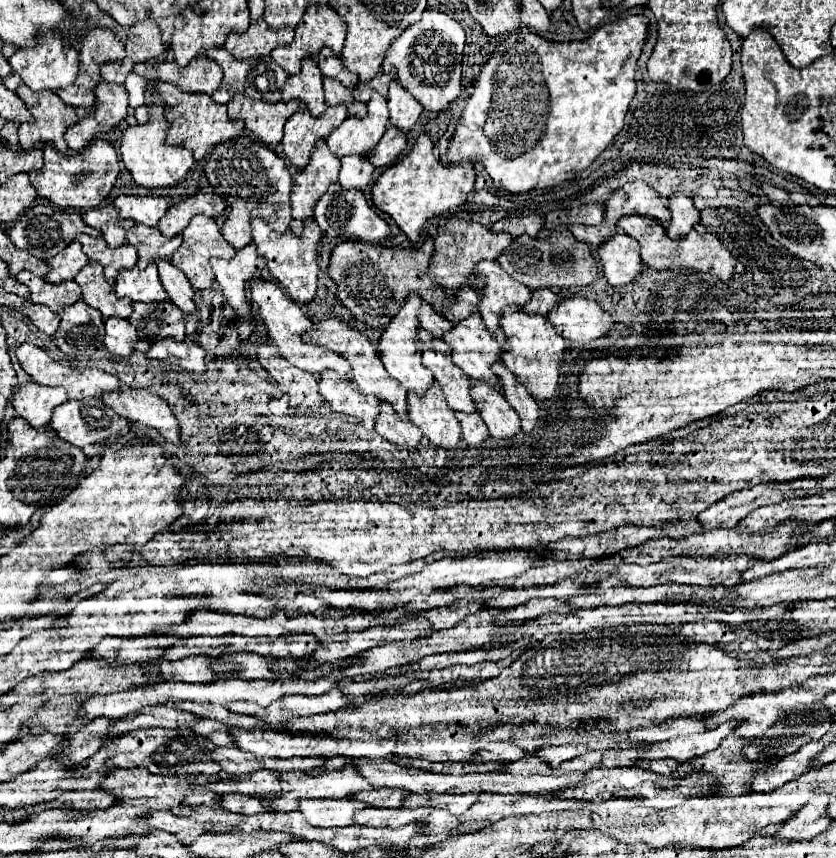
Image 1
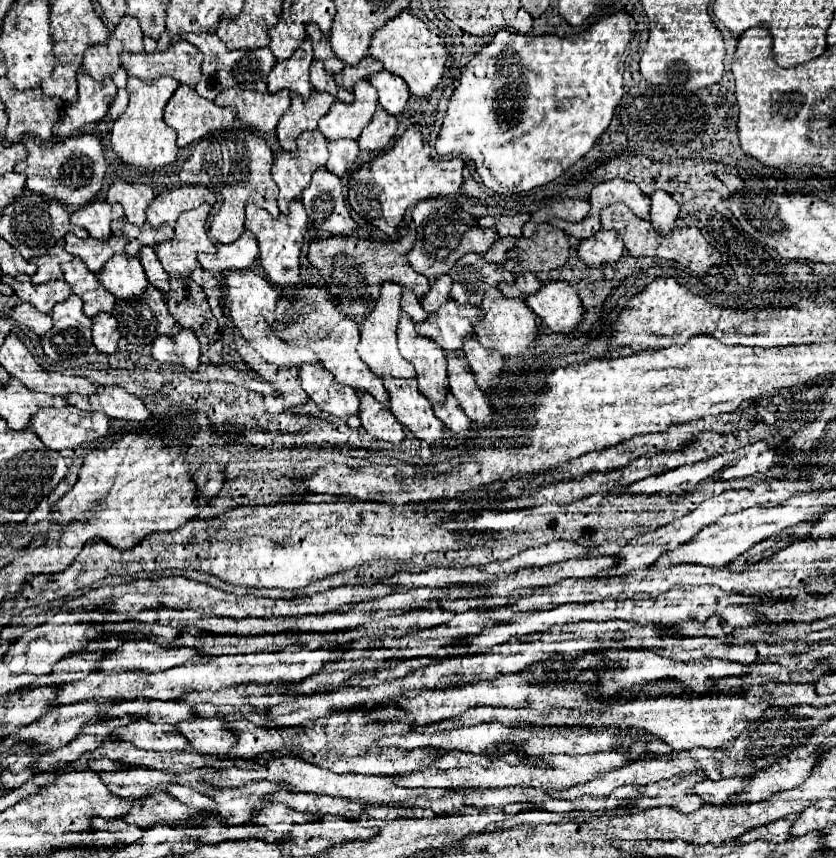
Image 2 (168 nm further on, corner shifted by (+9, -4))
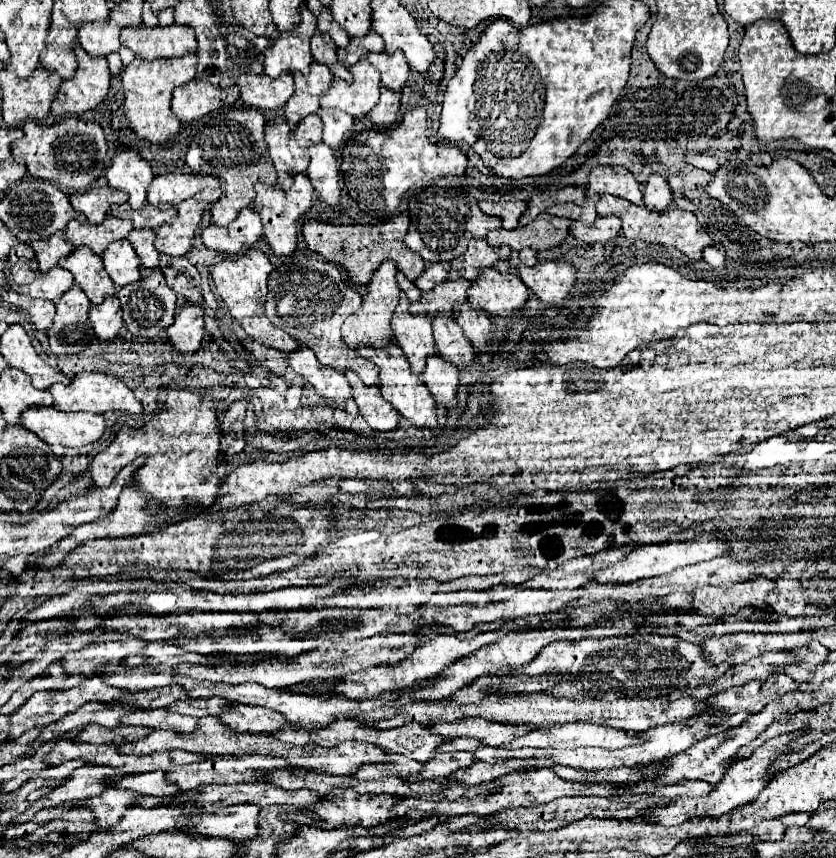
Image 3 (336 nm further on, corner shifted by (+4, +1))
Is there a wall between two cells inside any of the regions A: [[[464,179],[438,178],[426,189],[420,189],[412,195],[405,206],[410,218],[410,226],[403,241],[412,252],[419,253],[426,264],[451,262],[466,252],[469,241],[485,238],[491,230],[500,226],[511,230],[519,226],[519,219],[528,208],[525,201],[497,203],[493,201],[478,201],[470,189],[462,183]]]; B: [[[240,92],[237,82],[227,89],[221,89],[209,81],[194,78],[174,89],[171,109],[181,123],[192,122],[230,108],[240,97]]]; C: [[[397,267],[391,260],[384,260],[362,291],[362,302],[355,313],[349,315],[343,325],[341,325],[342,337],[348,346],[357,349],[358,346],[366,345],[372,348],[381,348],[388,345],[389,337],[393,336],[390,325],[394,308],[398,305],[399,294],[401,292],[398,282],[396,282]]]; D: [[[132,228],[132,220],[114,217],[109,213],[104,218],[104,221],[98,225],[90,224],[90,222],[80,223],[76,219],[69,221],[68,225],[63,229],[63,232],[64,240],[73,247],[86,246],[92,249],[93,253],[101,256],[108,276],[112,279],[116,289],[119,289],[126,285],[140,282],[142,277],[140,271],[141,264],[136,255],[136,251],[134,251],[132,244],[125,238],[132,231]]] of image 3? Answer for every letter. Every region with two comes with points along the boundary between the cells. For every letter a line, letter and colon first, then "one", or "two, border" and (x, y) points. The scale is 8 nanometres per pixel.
A: two, border (478, 201), (477, 205), (484, 212), (497, 216), (501, 220), (501, 225)
B: one
C: one
D: two, border (124, 238), (114, 240), (101, 253), (101, 256)

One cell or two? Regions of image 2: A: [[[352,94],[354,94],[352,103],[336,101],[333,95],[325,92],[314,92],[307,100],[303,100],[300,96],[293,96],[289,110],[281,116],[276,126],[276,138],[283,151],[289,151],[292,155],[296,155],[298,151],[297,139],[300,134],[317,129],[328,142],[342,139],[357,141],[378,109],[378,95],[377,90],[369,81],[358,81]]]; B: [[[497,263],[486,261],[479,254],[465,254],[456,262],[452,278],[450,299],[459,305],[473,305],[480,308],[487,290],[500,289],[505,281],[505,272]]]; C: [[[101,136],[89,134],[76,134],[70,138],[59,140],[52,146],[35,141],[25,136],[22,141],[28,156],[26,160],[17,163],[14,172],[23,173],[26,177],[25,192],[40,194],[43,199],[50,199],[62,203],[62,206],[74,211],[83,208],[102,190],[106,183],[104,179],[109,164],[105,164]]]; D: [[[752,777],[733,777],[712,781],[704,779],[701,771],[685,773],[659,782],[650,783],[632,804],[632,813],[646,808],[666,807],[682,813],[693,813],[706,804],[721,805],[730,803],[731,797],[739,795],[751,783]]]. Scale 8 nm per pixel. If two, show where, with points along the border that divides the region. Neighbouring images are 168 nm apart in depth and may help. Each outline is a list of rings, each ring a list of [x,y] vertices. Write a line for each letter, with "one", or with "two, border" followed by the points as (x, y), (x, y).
A: two, border (335, 100), (318, 120), (318, 128)
B: one
C: one
D: two, border (704, 779), (701, 779), (692, 788), (704, 802)

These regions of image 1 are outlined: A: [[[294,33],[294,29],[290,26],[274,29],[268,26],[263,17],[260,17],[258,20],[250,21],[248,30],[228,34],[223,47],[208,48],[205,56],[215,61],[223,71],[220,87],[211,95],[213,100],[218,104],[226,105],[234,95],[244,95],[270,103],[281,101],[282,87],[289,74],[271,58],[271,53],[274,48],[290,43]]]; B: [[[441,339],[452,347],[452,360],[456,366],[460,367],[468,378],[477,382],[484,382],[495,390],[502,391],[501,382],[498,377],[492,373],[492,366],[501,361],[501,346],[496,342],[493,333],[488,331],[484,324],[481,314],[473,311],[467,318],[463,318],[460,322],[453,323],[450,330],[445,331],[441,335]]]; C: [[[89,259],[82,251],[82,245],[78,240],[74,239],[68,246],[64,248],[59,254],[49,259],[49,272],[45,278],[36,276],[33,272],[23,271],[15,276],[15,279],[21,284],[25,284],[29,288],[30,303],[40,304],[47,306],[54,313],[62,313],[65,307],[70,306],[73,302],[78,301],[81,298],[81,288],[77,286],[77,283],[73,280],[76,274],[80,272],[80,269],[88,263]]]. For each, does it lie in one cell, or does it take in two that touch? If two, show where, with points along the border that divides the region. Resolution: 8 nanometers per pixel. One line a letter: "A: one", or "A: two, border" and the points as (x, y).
A: two, border (222, 47), (238, 58), (262, 54), (270, 55)
B: one
C: two, border (44, 278), (53, 283), (63, 279), (72, 280)

